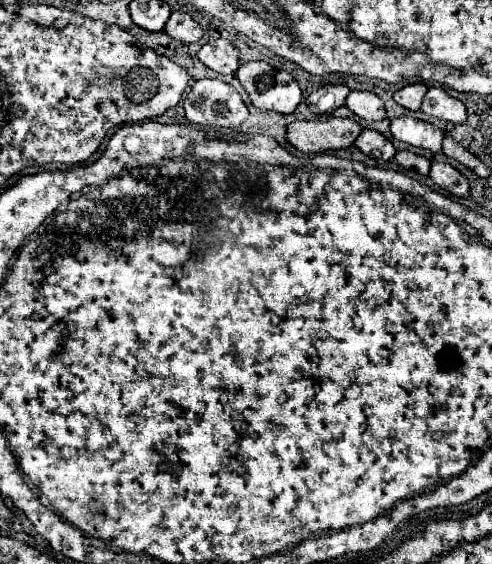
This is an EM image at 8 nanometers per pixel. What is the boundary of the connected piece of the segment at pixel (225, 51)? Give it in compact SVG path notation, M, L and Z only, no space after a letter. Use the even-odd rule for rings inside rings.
M218 38L218 40L206 42L198 50L198 60L218 74L232 74L240 66L238 54L240 54L238 48L234 48L228 40Z

